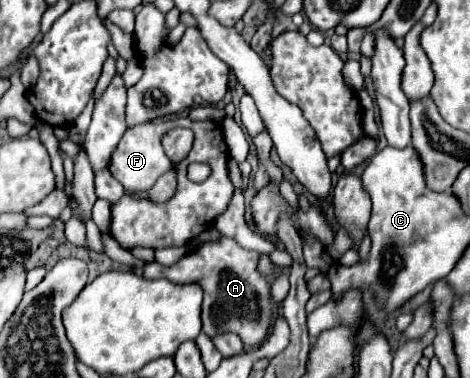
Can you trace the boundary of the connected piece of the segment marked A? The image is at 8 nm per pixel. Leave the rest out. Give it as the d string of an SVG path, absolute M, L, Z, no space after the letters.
M221 235L215 241L207 241L195 251L185 253L175 265L165 267L159 263L147 263L143 267L145 279L169 277L173 283L199 283L205 291L203 299L203 331L213 339L219 333L235 333L241 337L247 349L257 349L269 335L269 329L275 321L271 285L279 275L289 275L291 267L273 265L273 273L265 275L257 269L259 261L257 251L243 249L233 237Z

